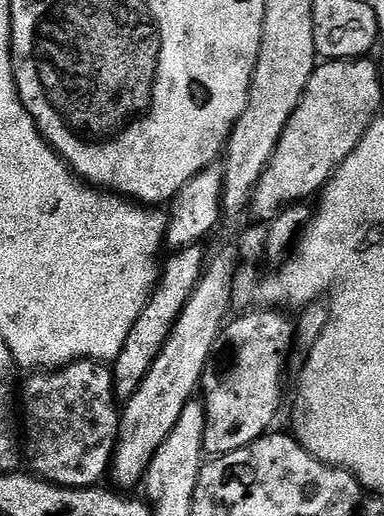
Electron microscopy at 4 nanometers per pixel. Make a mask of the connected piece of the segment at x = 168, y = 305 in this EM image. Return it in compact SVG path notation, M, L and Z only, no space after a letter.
M194 246L176 249L172 253L173 257L166 264L164 261L156 288L150 291L149 301L145 303L139 318L135 318L135 326L131 326L131 334L127 334L123 342L123 350L119 350L119 354L111 362L113 394L118 401L130 400L135 390L143 386L143 378L147 378L151 366L155 366L155 358L159 358L159 350L163 350L179 314L183 314L183 306L187 306L201 273L205 271L207 252L202 248Z

